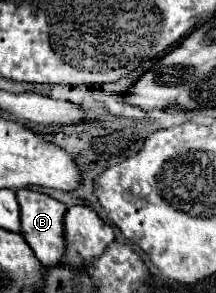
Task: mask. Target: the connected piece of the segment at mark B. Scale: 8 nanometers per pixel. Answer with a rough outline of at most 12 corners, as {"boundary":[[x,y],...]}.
{"boundary":[[18,190],[22,236],[44,266],[60,264],[66,204]]}

